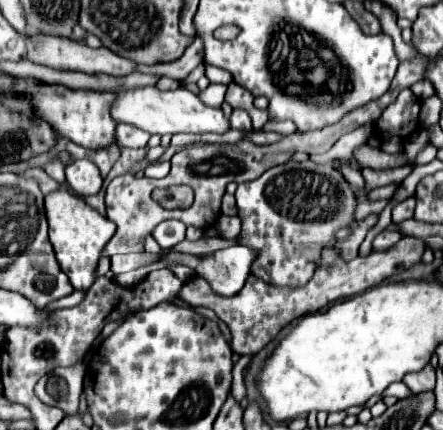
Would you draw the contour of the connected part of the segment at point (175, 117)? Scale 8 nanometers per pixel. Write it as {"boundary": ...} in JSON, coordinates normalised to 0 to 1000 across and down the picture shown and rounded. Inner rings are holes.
{"boundary":[[[352,202],[266,212],[262,244],[253,249],[253,267],[266,286],[298,286],[316,300],[334,300],[334,309],[352,314],[393,314],[393,309],[515,309],[519,277],[506,267],[497,249],[470,249],[456,240],[447,221],[433,212],[402,202],[397,212],[357,212]]]}

